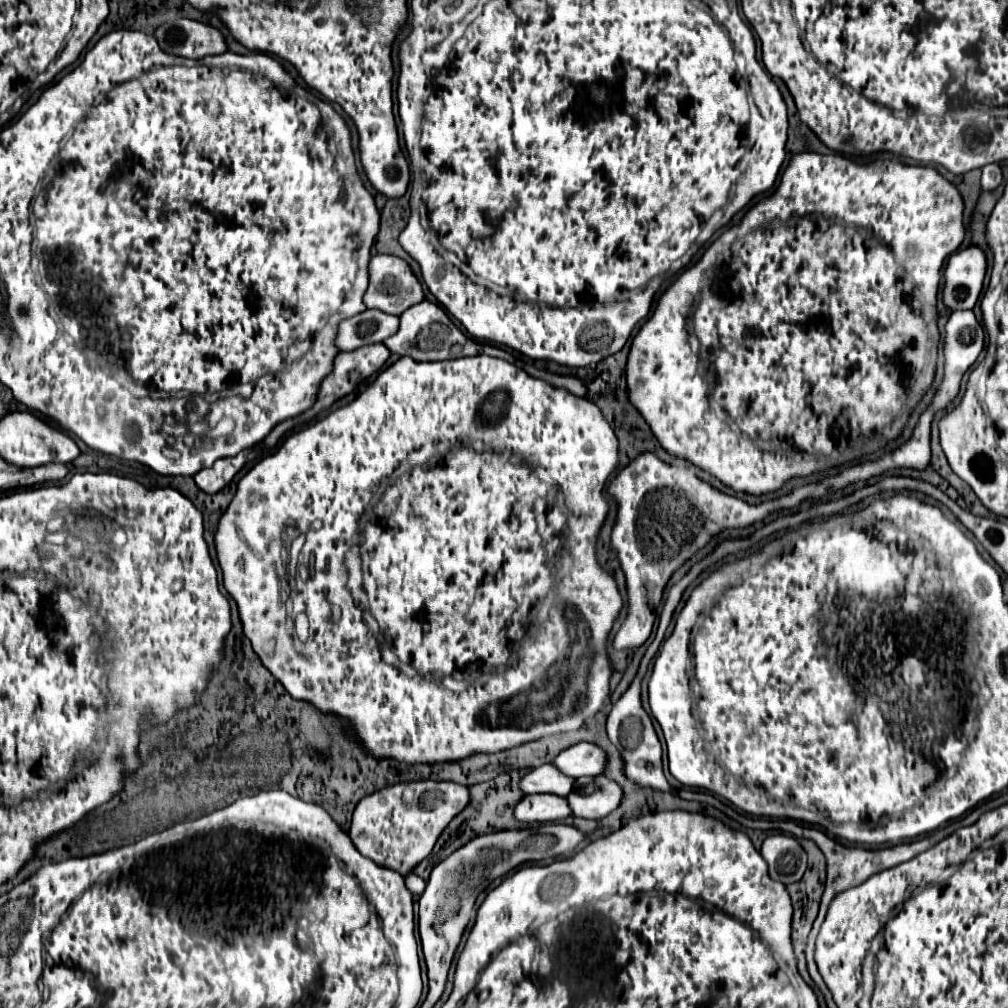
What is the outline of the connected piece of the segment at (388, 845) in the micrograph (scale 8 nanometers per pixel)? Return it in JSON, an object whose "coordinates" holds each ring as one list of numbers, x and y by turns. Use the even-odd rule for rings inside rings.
{"coordinates":[[407,781,383,787,357,803,349,837,361,855,373,859,381,867,407,875,433,851,433,845,447,823,459,815,469,801,469,787,453,781],[405,789,415,791,415,797,409,805,403,803]]}

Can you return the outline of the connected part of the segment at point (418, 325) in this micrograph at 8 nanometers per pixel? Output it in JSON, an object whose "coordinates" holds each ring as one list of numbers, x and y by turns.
{"coordinates":[[421,301,413,307,409,307,403,315,401,315,401,327,399,331,389,337,387,341,383,341,385,347,391,351,391,353,397,353,397,355,409,355,413,357,415,361,439,361,439,359,459,359,459,357,469,357,469,355,479,355,479,353,485,353,485,355,495,355,495,357,501,357,501,359,507,359,507,361,513,361,515,359,511,357,511,353,495,347,495,345,487,345,487,343,477,343,469,337,463,335,463,331,451,321,451,317,435,303,431,301]]}

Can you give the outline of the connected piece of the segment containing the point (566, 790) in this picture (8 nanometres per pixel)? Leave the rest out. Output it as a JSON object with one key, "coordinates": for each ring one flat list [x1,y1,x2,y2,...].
{"coordinates":[[541,765,527,773,521,781,521,789,525,795,531,793,553,793,553,795,569,795,575,779,561,773,555,765]]}

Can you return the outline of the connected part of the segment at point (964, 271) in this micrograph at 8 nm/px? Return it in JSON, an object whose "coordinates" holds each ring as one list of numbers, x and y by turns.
{"coordinates":[[971,245,949,257,945,269,943,301,951,311,973,309,983,289,987,273,987,257,981,247]]}

